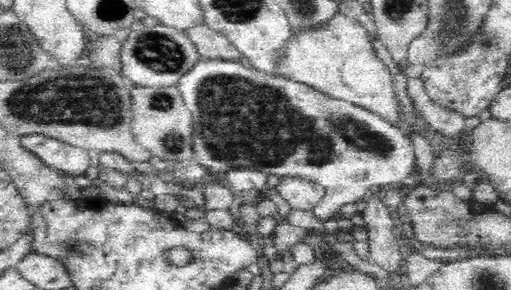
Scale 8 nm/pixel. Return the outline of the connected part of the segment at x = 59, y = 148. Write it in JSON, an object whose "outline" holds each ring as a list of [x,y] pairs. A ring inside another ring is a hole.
{"outline":[[[43,134],[26,135],[20,139],[21,145],[40,157],[46,165],[75,177],[85,175],[93,161],[94,154],[88,150],[48,138]]]}

